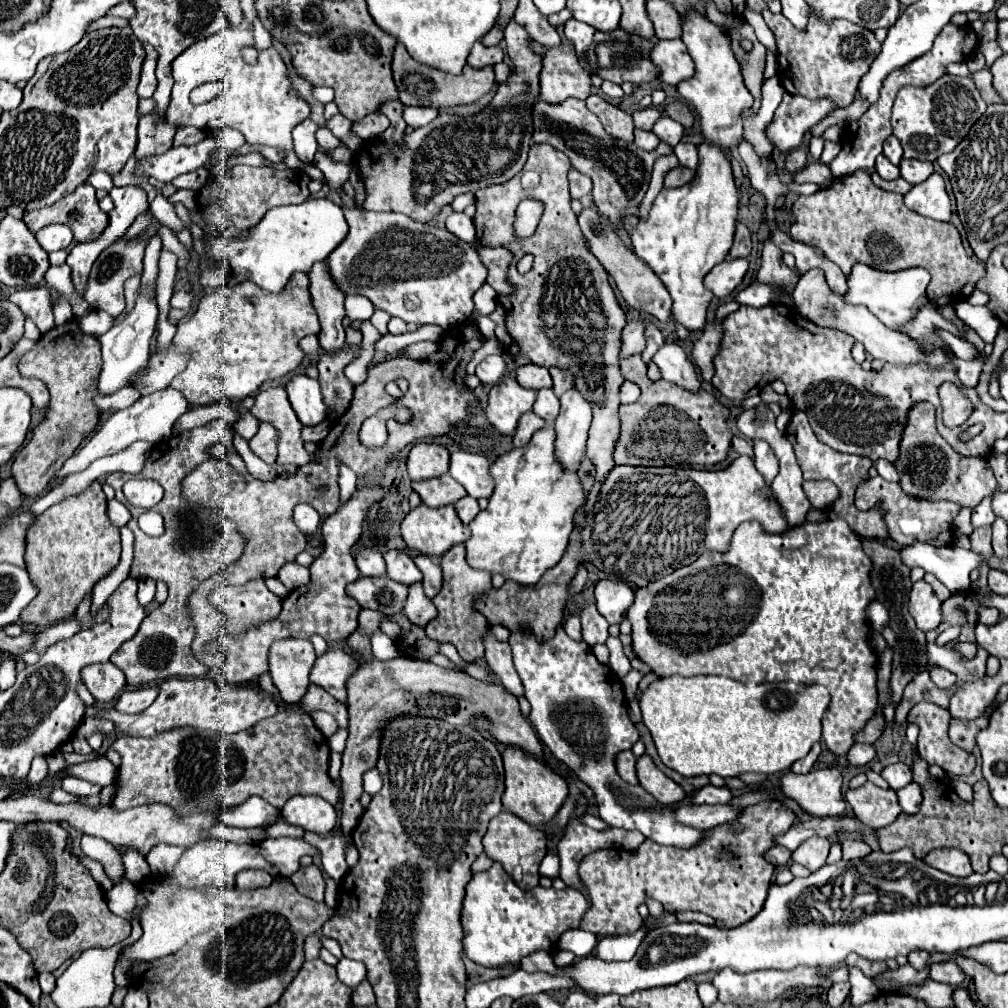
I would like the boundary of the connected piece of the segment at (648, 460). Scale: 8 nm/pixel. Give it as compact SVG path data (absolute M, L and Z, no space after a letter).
M640 354L628 356L620 360L620 368L626 380L632 380L640 386L642 396L636 404L620 406L622 432L618 446L614 450L616 464L628 466L714 466L728 458L728 450L732 444L732 430L726 420L730 416L730 408L716 400L710 392L688 392L678 384L658 380L652 382L646 376L646 364Z

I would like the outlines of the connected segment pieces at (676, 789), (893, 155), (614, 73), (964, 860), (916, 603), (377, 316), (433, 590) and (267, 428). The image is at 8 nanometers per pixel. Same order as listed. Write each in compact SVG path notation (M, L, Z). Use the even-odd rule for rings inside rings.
M648 754L638 758L636 770L638 770L640 786L646 792L650 792L660 804L678 804L684 800L686 792L682 790L682 786L678 786L662 770L658 770L658 766L652 762Z
M890 136L886 142L884 142L884 156L894 164L898 166L900 160L902 160L902 146L900 146L900 140L896 136Z
M568 20L564 24L564 36L576 46L576 54L582 68L588 70L590 74L598 74L604 80L610 80L616 84L622 84L622 82L642 84L642 82L652 82L660 76L660 68L656 68L652 60L648 60L652 52L652 44L656 44L656 38L642 40L636 34L630 36L620 26L614 28L612 32L600 32L578 20Z
M940 848L940 850L932 850L924 856L924 862L932 868L938 868L950 876L970 876L972 874L972 866L970 866L970 858L960 852L958 848Z
M924 580L914 582L908 610L910 610L910 616L916 620L916 626L924 632L938 628L942 622L942 602L934 594L932 586Z
M376 310L376 312L372 314L372 318L370 318L372 326L374 326L374 328L378 328L378 332L382 332L382 334L388 334L388 330L386 330L388 320L390 320L390 316L388 316L386 312L380 312L380 310Z
M416 556L414 564L420 568L420 572L424 574L424 592L428 598L434 598L440 588L442 588L442 568L430 558L430 556Z
M261 423L256 436L250 440L250 448L252 452L262 458L266 464L274 464L276 462L276 428L272 424Z

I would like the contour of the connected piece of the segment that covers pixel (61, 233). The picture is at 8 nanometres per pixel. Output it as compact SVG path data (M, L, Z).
M50 224L50 226L44 226L42 230L36 232L36 238L38 238L40 246L46 252L54 252L54 250L68 248L70 242L74 240L72 230L66 224Z

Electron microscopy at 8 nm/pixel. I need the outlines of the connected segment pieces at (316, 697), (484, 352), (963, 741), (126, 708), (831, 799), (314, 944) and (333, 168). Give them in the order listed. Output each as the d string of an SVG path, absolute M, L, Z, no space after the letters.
M314 684L308 688L304 700L300 702L300 708L302 708L304 712L324 710L324 712L332 714L332 716L338 720L340 728L348 728L348 708L346 708L346 704L342 704L342 702L336 700L336 698L332 698L328 692L324 692L322 688L318 688L318 686L314 686Z
M496 337L485 340L483 346L474 353L470 364L466 366L466 374L474 374L476 366L478 366L486 356L502 353L503 346Z
M992 702L982 716L978 716L976 720L950 720L950 740L960 746L966 752L972 752L972 748L976 746L976 734L988 726L988 718L990 714L996 710L996 702Z
M146 686L136 690L124 690L118 698L116 710L122 714L138 714L146 710L158 696L158 686Z
M824 768L804 776L788 772L780 780L780 788L812 816L842 816L846 810L842 798L842 774L836 768Z
M312 934L312 936L308 936L304 942L305 960L318 958L318 956L320 956L320 950L322 950L320 936L318 936L318 934Z
M318 150L316 156L314 156L314 166L324 174L330 190L334 190L334 192L340 192L344 182L348 182L350 164L332 160L332 156L328 156L328 152L320 152Z

